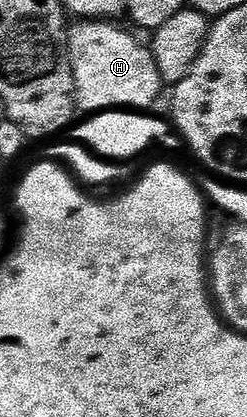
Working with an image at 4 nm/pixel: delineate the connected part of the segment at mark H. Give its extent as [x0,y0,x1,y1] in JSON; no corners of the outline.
[67,19,165,113]

